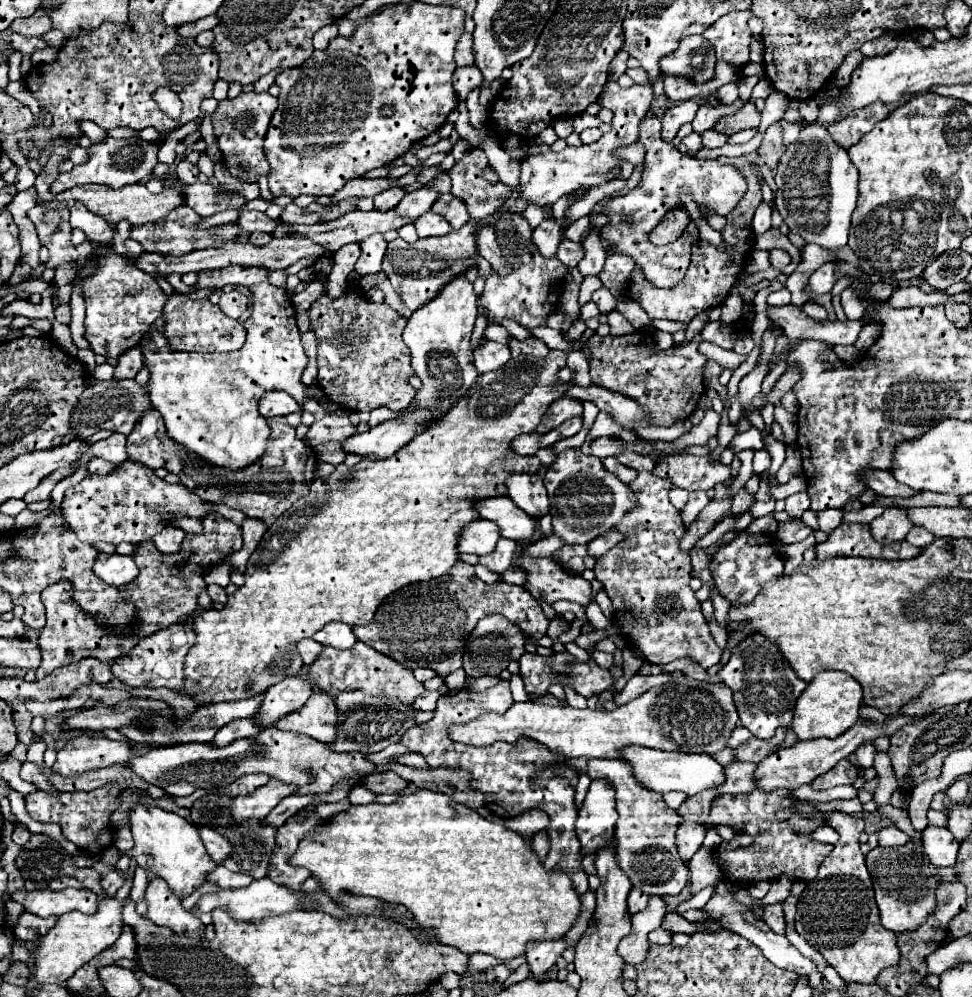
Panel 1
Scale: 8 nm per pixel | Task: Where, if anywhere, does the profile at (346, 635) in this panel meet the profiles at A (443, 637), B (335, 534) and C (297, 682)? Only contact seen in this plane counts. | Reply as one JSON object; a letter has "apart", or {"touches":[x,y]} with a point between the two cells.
{"A":{"touches":[354,634]},"B":{"touches":[330,622]},"C":"apart"}

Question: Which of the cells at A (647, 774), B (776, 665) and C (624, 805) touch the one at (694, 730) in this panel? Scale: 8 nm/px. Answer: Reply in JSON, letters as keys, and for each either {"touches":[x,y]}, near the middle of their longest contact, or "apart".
{"A":{"touches":[662,749]},"B":{"touches":[733,701]},"C":{"touches":[589,757]}}

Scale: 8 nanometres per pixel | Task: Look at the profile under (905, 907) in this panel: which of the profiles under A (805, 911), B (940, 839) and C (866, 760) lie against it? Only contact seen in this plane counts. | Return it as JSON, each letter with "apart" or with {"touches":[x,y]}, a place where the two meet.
{"A":{"touches":[874,899]},"B":{"touches":[929,862]},"C":"apart"}

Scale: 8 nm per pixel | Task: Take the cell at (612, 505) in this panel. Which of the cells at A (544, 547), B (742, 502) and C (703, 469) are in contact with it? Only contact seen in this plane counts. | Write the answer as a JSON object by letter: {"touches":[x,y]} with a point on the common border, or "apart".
{"A":{"touches":[560,537]},"B":"apart","C":"apart"}

